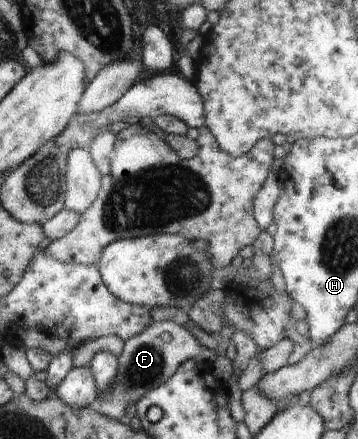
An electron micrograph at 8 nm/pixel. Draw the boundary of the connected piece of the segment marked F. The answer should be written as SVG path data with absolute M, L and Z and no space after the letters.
M154 321L141 333L125 340L124 349L119 357L119 366L114 380L103 391L98 393L100 412L108 418L119 421L128 406L148 394L149 389L164 384L178 367L190 359L202 359L213 362L218 352L207 349L196 341L196 338L185 328L174 321Z

